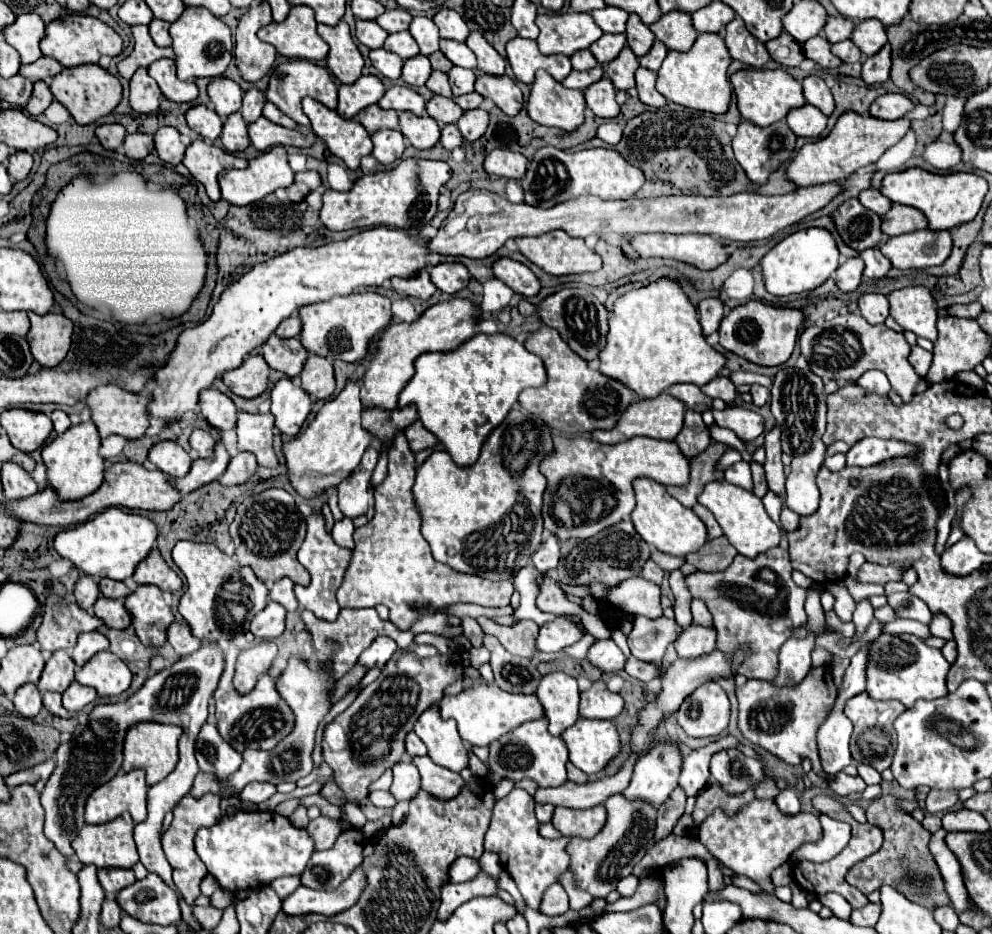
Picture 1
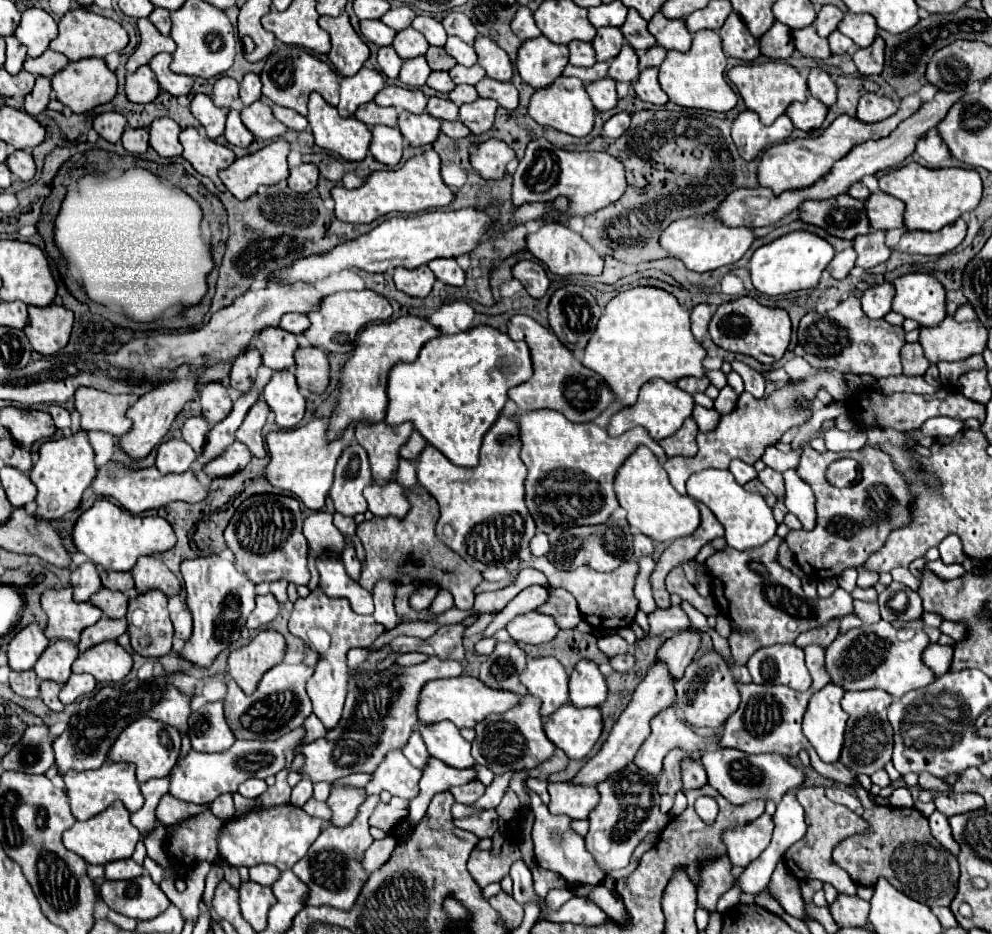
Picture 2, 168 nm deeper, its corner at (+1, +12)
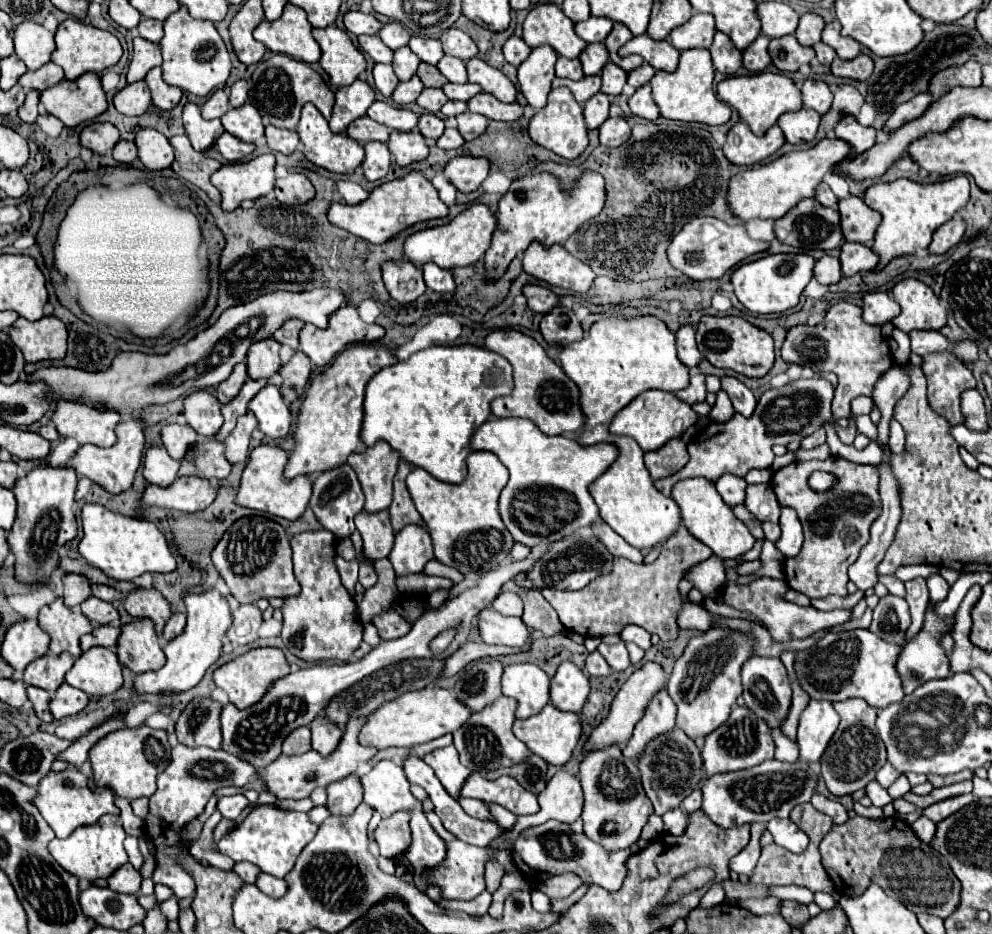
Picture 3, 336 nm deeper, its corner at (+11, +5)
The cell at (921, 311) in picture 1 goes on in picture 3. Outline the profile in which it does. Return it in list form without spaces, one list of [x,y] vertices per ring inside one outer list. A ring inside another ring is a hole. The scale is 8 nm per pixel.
[[[916,278],[900,280],[892,288],[892,296],[900,304],[900,308],[902,308],[900,314],[896,316],[896,320],[892,320],[892,324],[896,328],[900,328],[902,332],[912,332],[912,330],[940,330],[946,324],[946,310],[940,306],[940,300],[932,292],[932,288],[928,288],[924,282],[916,280]]]

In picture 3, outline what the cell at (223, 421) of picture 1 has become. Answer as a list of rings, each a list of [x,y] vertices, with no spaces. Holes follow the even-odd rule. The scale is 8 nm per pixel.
[[[196,390],[184,400],[184,418],[198,434],[214,436],[222,424],[220,402],[210,392]]]

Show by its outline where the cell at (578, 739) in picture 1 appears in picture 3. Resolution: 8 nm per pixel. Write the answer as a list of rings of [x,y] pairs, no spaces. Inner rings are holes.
[[[548,704],[542,708],[542,712],[526,718],[526,720],[516,720],[514,722],[514,734],[532,750],[532,754],[544,758],[548,764],[562,766],[572,758],[572,752],[580,740],[582,734],[582,724],[578,714],[574,712],[562,712],[554,708],[554,704]]]

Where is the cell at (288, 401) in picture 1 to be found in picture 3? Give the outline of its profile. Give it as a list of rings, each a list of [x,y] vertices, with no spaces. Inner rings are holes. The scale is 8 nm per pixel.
[[[266,384],[252,400],[250,410],[258,418],[260,430],[270,438],[284,438],[290,432],[292,414],[288,404],[282,400],[280,388]]]

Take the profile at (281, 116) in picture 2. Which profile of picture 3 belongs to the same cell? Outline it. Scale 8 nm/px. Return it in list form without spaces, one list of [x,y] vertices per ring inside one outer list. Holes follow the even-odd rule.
[[[266,126],[266,140],[274,152],[292,154],[300,146],[300,138],[294,130],[282,130],[276,126]]]

